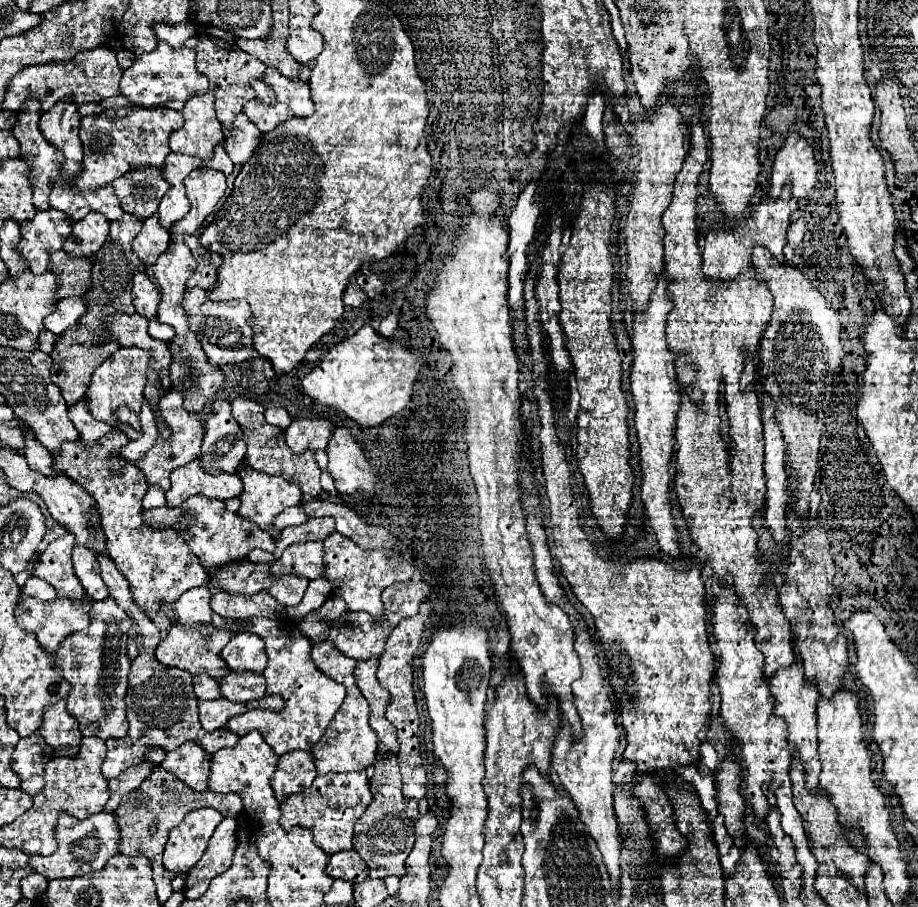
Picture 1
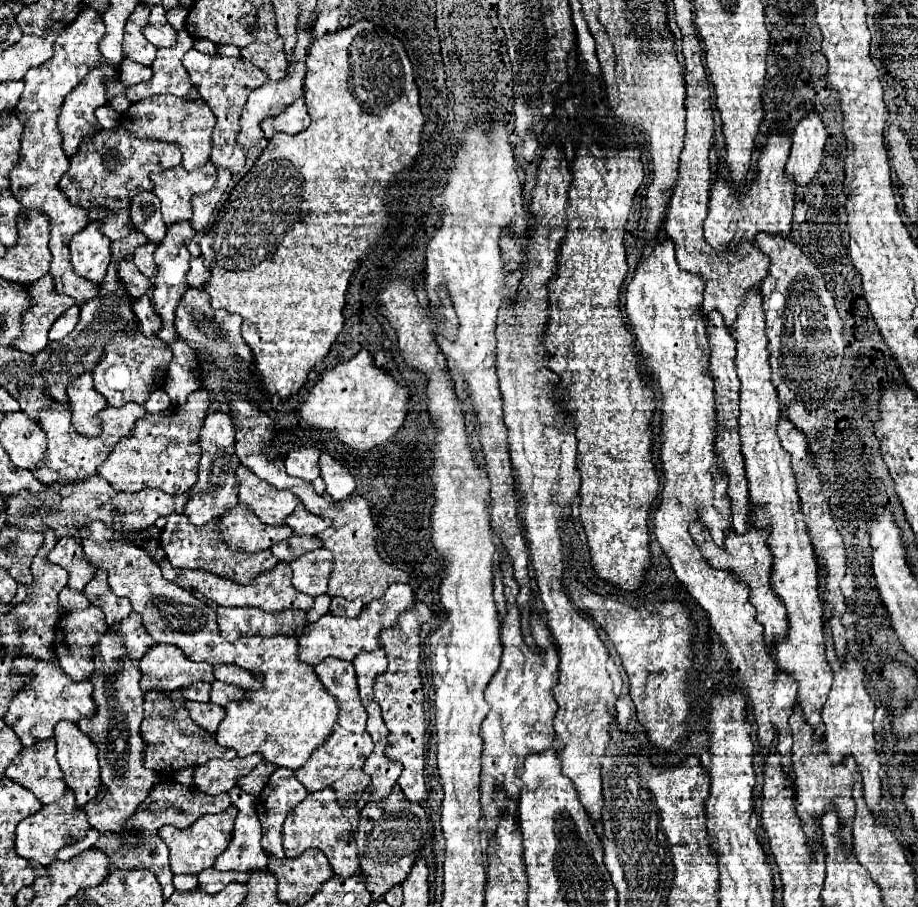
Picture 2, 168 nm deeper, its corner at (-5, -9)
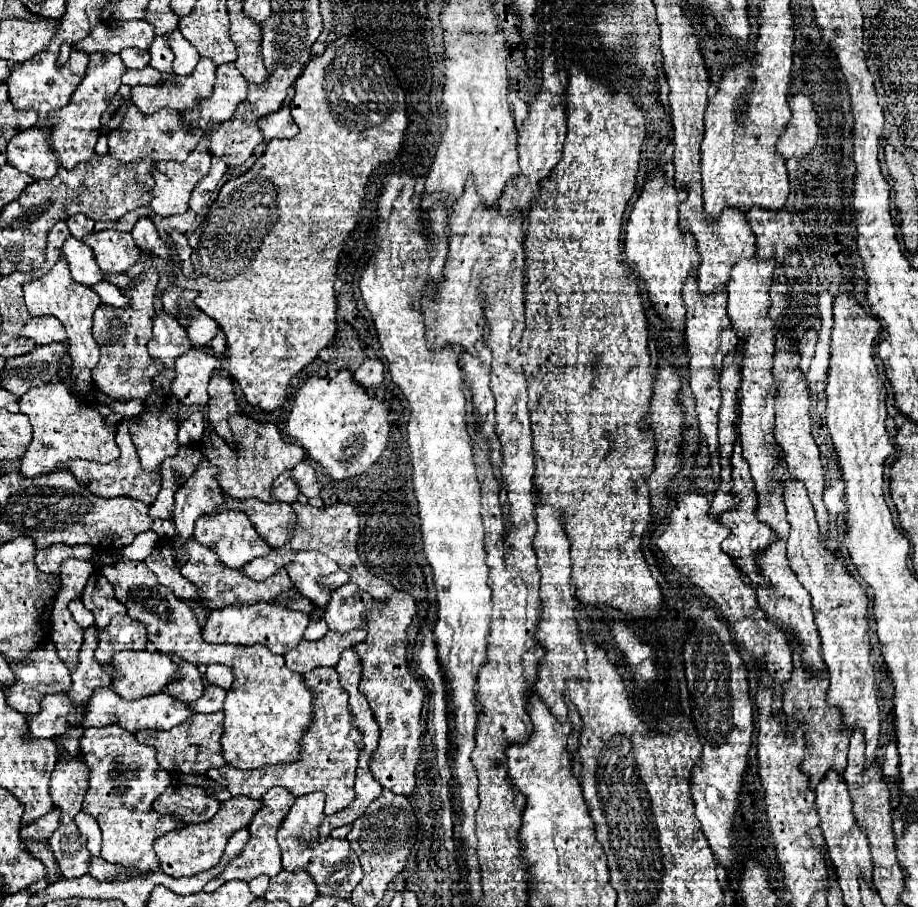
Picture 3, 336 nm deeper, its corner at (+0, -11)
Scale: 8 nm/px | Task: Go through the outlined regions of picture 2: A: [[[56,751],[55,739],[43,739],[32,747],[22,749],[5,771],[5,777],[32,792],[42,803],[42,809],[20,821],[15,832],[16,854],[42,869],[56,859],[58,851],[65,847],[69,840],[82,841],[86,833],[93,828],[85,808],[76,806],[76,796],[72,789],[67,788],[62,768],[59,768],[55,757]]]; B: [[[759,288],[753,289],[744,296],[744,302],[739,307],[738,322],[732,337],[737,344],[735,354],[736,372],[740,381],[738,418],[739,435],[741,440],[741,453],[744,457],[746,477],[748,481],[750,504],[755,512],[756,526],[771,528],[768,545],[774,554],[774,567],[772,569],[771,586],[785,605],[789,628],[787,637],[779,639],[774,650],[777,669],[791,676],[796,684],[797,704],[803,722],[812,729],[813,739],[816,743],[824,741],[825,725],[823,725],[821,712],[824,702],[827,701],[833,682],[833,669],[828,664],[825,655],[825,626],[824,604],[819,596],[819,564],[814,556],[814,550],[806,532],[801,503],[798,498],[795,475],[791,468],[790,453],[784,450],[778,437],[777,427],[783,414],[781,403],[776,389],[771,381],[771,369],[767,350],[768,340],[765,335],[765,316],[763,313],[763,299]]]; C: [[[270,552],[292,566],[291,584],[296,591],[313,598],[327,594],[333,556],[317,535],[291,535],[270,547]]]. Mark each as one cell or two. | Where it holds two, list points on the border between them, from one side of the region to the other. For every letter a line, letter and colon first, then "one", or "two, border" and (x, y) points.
A: two, border (66, 787), (57, 800), (43, 806)
B: one
C: two, border (322, 545), (320, 548), (315, 548), (298, 556), (289, 563)

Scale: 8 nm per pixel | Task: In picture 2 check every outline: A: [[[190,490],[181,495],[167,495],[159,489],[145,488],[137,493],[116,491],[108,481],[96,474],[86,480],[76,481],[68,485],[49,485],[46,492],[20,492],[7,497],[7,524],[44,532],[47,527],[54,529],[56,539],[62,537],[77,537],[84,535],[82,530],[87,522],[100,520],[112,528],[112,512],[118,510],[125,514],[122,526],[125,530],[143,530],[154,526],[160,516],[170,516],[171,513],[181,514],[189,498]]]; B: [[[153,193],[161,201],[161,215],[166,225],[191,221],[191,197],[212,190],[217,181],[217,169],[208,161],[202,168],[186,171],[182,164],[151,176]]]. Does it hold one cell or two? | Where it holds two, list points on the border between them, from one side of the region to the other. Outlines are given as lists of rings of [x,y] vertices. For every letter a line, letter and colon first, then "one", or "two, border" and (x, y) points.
A: one
B: one

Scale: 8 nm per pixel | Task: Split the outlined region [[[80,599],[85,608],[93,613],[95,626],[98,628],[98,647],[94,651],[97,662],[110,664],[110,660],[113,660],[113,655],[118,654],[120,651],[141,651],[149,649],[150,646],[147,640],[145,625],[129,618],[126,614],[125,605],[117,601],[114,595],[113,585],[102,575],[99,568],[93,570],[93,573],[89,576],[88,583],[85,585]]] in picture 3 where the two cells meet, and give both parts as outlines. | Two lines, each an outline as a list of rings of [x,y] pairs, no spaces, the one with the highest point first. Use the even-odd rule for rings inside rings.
[[[99,568],[93,570],[89,576],[80,599],[85,608],[93,613],[96,628],[105,628],[111,618],[126,614],[125,605],[117,601],[113,585],[102,575]]]
[[[127,614],[111,618],[109,625],[98,628],[98,647],[94,651],[95,660],[110,664],[113,655],[120,651],[141,651],[149,649],[145,625],[130,619]]]

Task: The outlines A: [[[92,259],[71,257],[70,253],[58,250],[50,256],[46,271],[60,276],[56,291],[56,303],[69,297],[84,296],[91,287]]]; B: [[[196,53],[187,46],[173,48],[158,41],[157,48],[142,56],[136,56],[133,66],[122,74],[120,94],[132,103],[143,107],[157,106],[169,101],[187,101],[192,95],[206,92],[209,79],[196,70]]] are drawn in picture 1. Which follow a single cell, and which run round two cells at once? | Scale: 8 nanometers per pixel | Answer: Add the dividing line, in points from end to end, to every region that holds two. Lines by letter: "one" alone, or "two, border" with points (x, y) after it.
A: one
B: one

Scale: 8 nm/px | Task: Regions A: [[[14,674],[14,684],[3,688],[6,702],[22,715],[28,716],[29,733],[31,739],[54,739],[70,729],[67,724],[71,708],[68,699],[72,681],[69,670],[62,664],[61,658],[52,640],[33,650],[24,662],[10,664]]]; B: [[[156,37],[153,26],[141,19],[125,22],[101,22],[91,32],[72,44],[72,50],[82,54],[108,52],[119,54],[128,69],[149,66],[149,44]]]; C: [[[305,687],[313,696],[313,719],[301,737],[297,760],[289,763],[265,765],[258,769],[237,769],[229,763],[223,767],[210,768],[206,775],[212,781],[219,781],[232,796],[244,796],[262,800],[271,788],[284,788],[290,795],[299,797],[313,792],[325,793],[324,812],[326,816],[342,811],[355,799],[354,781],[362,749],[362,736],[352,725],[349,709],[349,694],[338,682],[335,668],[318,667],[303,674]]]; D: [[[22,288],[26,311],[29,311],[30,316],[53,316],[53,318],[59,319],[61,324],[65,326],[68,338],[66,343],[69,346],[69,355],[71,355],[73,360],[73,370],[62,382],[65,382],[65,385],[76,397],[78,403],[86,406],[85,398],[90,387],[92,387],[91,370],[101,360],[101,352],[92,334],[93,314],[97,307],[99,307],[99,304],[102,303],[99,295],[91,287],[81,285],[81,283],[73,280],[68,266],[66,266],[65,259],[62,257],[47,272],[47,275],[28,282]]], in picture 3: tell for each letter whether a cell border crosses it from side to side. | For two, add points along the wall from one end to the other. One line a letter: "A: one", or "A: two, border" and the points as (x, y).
A: two, border (67, 694), (47, 694), (40, 701), (40, 711), (28, 716)
B: two, border (147, 50), (126, 47), (118, 53)
C: one
D: one

